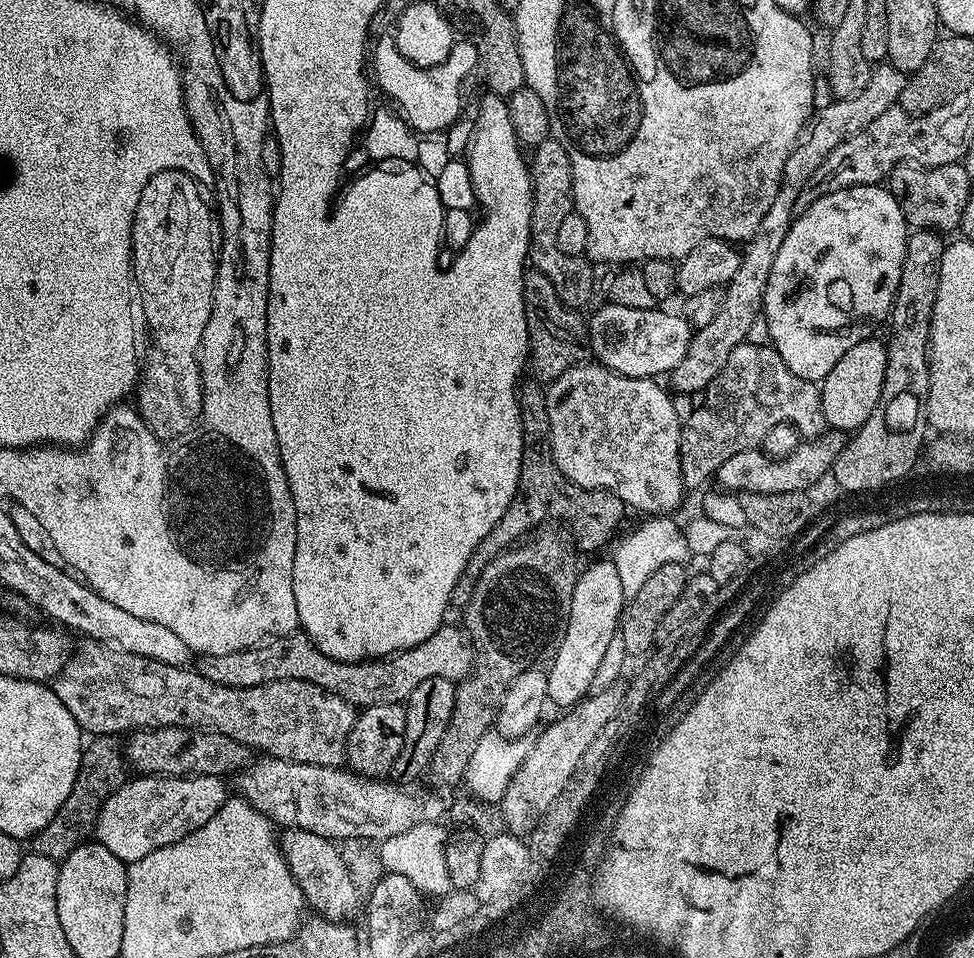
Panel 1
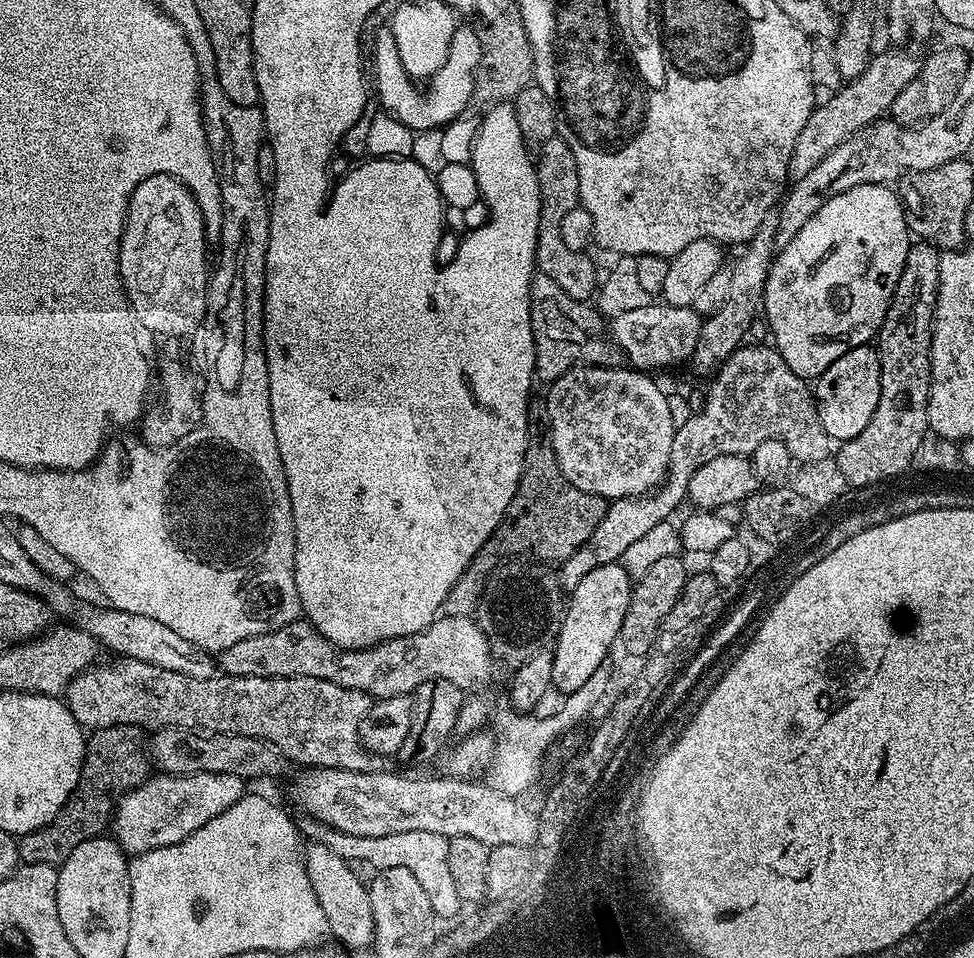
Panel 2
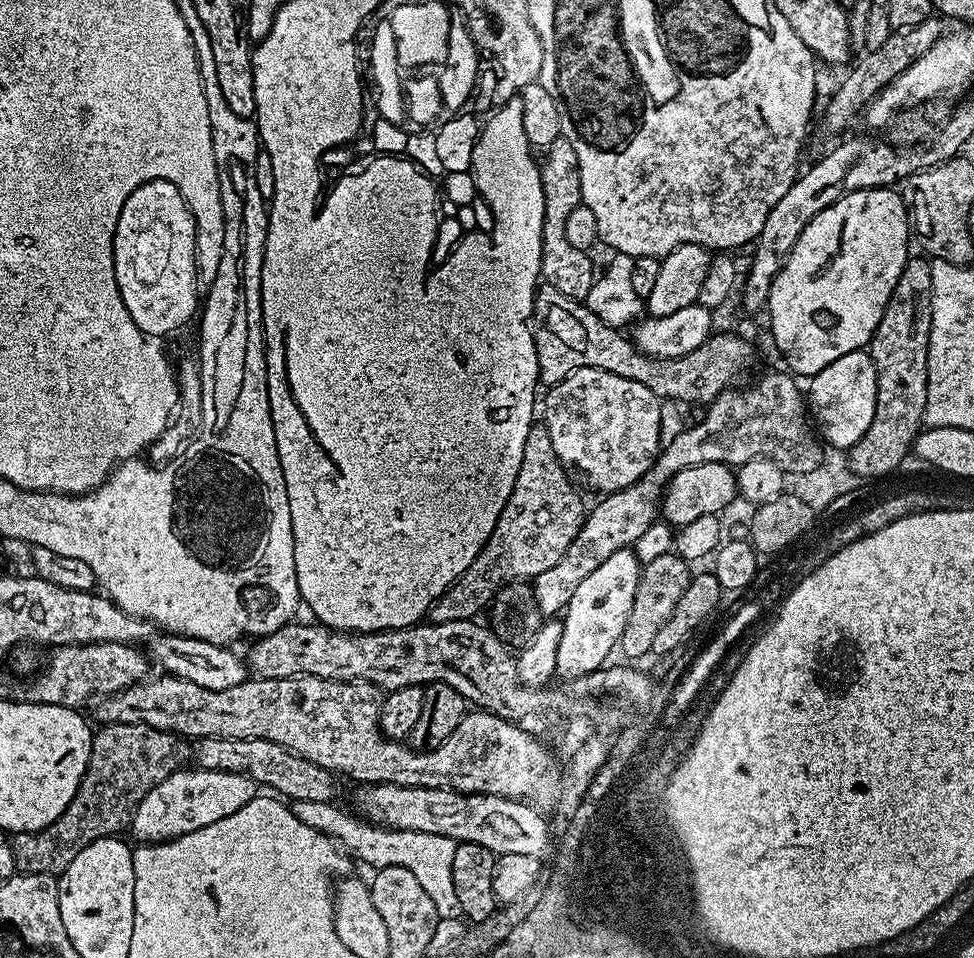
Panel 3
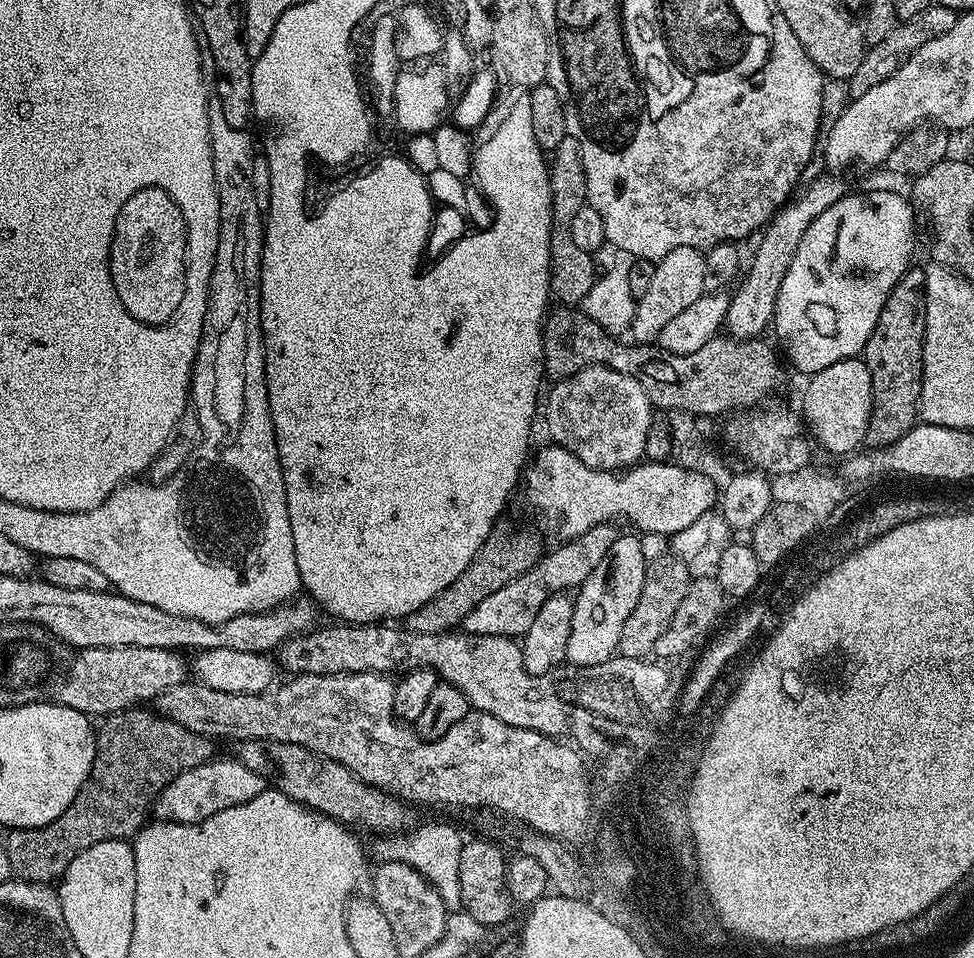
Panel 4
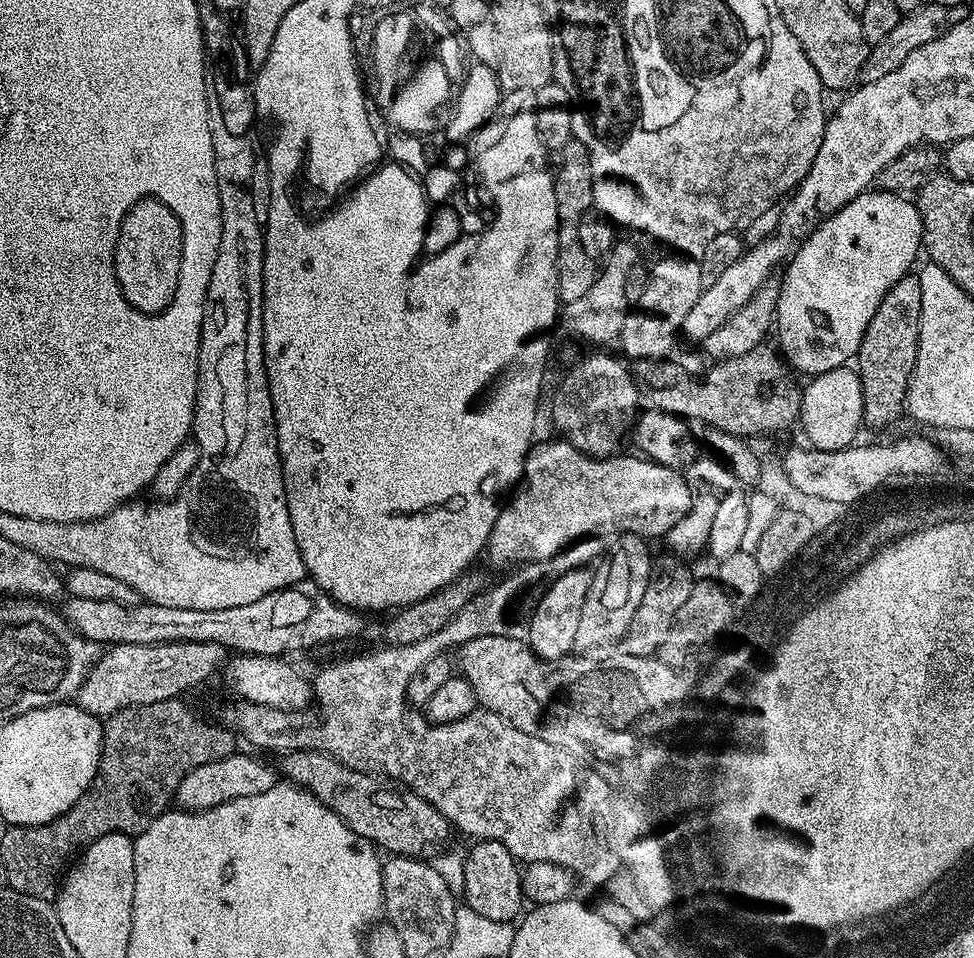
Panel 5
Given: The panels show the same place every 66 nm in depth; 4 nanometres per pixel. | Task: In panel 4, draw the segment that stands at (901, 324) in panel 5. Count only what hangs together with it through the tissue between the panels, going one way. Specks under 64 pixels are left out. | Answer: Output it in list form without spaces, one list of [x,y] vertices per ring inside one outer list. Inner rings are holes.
[[[909,267],[902,274],[890,298],[886,298],[878,326],[874,326],[874,334],[870,334],[862,353],[873,378],[872,409],[866,437],[869,449],[886,448],[898,442],[918,422],[926,334],[926,278],[924,268],[916,267]]]

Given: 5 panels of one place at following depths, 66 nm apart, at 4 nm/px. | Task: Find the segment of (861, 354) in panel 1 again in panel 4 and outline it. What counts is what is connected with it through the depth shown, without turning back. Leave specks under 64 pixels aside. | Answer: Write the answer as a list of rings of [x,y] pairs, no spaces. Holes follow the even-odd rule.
[[[852,357],[836,362],[825,370],[811,375],[811,380],[804,392],[804,408],[802,416],[805,423],[810,427],[817,440],[830,452],[842,454],[842,456],[853,453],[859,443],[862,444],[867,437],[869,412],[872,409],[873,378],[870,374],[868,364],[862,358]]]

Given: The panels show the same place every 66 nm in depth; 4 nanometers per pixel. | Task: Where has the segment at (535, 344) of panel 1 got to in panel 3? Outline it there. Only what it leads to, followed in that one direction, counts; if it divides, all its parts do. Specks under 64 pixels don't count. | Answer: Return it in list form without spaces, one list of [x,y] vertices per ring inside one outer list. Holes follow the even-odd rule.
[[[541,283],[536,289],[536,301],[532,307],[532,333],[538,350],[538,366],[540,367],[540,384],[551,386],[562,382],[574,370],[579,368],[597,368],[614,374],[622,374],[622,378],[630,378],[634,382],[642,382],[661,401],[681,400],[684,404],[701,404],[707,406],[722,393],[733,387],[736,380],[756,360],[756,352],[748,340],[740,336],[731,336],[728,332],[717,331],[708,337],[708,341],[698,350],[690,354],[682,354],[682,358],[654,358],[641,352],[631,339],[624,337],[625,333],[619,328],[611,328],[598,314],[591,312],[587,303],[572,300],[566,294],[554,290],[554,286]]]

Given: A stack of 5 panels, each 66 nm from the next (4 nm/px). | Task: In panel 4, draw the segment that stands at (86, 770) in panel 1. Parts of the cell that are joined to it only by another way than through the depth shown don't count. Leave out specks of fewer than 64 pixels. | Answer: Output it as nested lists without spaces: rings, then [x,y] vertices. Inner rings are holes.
[[[133,706],[123,712],[117,712],[105,719],[104,724],[99,725],[96,732],[96,757],[92,763],[90,774],[86,778],[86,782],[78,790],[78,794],[74,798],[74,802],[70,802],[70,806],[62,814],[58,814],[58,818],[54,818],[54,822],[50,822],[41,828],[13,828],[7,833],[6,843],[8,846],[8,853],[10,854],[10,866],[12,867],[12,875],[18,880],[27,880],[30,884],[48,884],[55,881],[57,878],[64,875],[66,866],[70,866],[70,862],[74,858],[78,858],[78,854],[82,854],[82,850],[90,850],[90,846],[94,846],[98,842],[106,842],[107,840],[128,840],[135,837],[136,833],[144,827],[146,817],[144,815],[150,812],[150,809],[156,803],[156,797],[162,794],[162,790],[166,786],[170,786],[170,782],[174,782],[174,778],[178,778],[178,774],[182,774],[186,770],[196,768],[200,764],[206,764],[213,759],[214,752],[212,752],[213,741],[206,736],[199,736],[190,730],[186,730],[178,722],[167,720],[165,716],[157,714],[155,711],[145,709],[144,706]]]

